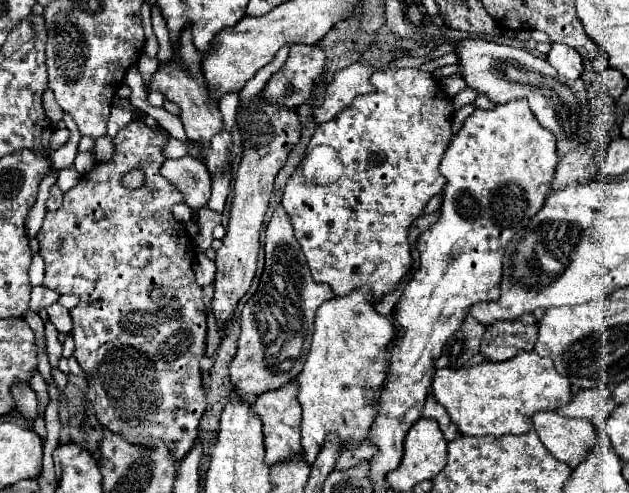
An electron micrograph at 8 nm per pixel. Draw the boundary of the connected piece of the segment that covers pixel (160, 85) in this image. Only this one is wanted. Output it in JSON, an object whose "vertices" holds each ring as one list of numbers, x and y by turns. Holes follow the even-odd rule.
{"vertices":[[186,28,182,32,182,38,178,42,178,54,176,54,176,58,170,64,158,68,158,72,152,76,152,88,150,88,150,92,158,90,170,102,178,104,180,110,182,110,180,118,182,118,182,124,184,124,188,140,208,146,210,138,222,132,224,122,222,122,222,114,220,114,220,108,218,108,218,100,210,96,210,90,206,86,206,80,204,80,204,74,202,74,202,58,198,62,198,52,196,52,196,48,192,44,192,32,190,32,190,28],[176,58,182,58,182,62,186,62,186,70,182,70,182,66,178,66]]}

